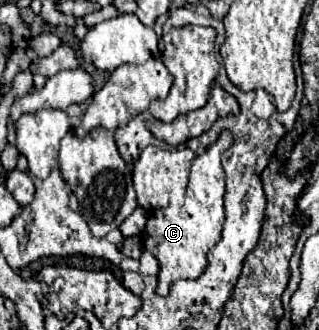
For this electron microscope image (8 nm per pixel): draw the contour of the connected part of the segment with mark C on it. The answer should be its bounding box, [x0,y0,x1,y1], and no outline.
[143,130,233,296]

